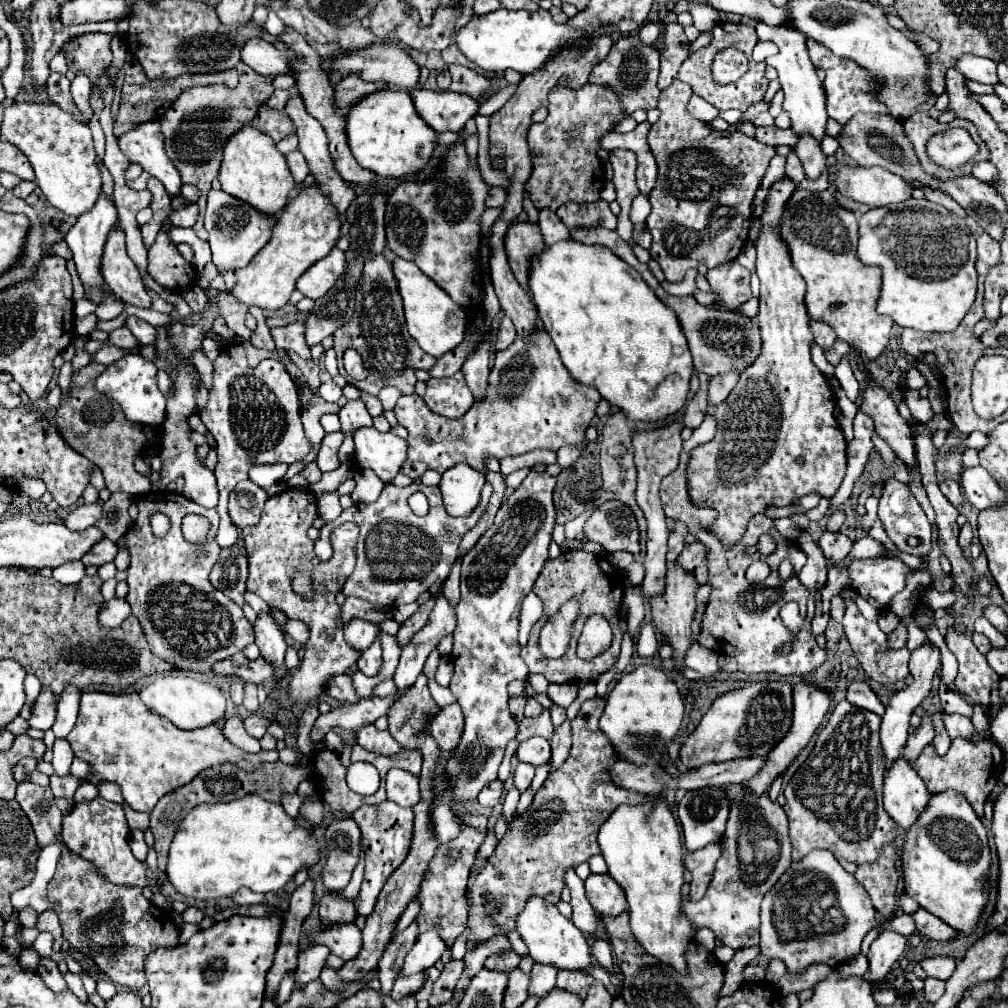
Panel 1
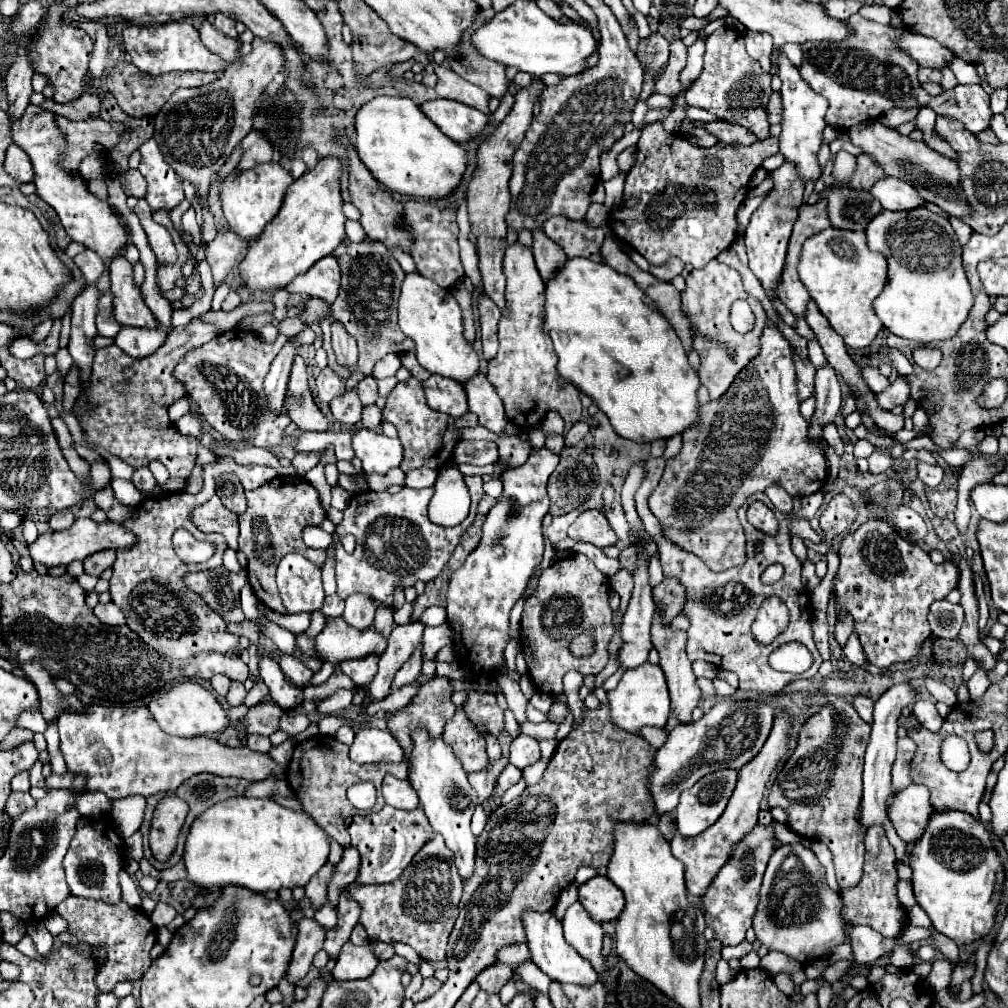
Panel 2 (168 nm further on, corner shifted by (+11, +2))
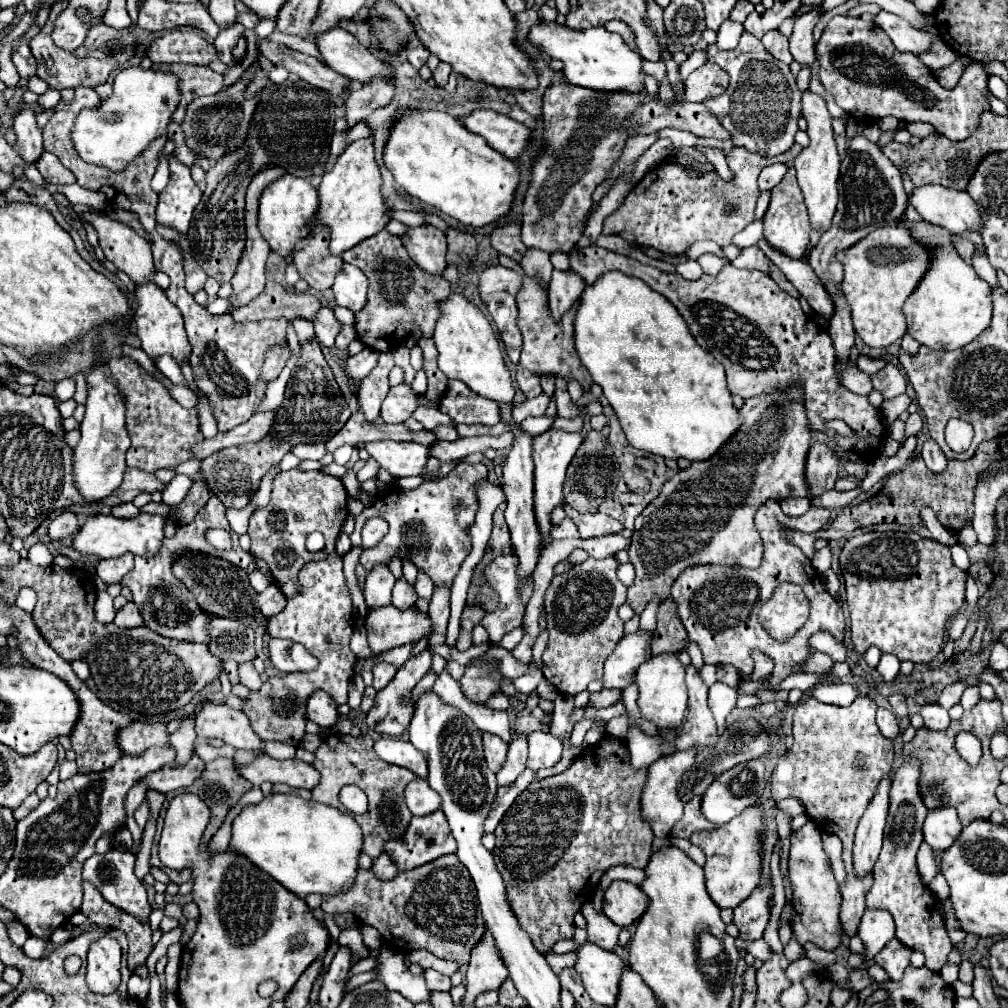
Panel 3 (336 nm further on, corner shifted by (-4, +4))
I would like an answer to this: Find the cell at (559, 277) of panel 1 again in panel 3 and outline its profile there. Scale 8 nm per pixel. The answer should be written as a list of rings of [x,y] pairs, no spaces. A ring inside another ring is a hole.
[[[606,272],[596,284],[586,286],[578,302],[574,318],[576,352],[592,380],[604,390],[628,442],[662,458],[688,458],[690,462],[716,454],[738,430],[738,410],[726,388],[724,366],[696,344],[676,308],[662,294],[648,288],[648,284],[624,276],[624,272]]]

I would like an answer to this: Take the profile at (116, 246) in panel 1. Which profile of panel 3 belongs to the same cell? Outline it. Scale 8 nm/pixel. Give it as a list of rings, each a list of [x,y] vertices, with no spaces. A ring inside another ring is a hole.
[[[146,280],[144,284],[136,284],[134,296],[138,300],[138,306],[134,308],[134,326],[136,326],[136,336],[142,342],[142,348],[150,358],[160,356],[160,354],[172,354],[178,362],[182,362],[184,356],[190,354],[190,344],[184,332],[184,322],[180,310],[166,298],[164,290],[156,286],[156,282]]]

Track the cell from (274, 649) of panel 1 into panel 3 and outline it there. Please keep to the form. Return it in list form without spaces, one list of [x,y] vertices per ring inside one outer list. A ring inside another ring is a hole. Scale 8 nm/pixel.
[[[316,692],[308,698],[308,704],[306,704],[306,716],[308,720],[316,722],[318,726],[334,726],[336,722],[336,702],[326,694],[326,692]]]

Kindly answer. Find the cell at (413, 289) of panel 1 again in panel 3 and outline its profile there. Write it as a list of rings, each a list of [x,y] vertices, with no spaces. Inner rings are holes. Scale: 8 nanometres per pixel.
[[[450,294],[438,304],[440,318],[434,328],[434,342],[438,348],[440,370],[454,380],[462,380],[470,390],[494,402],[512,402],[516,386],[510,378],[510,370],[504,364],[500,344],[486,316],[462,294]]]

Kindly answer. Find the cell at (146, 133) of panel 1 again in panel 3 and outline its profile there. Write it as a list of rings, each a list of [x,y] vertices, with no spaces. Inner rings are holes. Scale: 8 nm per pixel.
[[[170,156],[168,166],[170,182],[160,192],[156,220],[160,224],[176,228],[178,232],[186,232],[192,220],[192,212],[198,206],[203,193],[196,188],[196,182],[192,180],[190,166],[182,164],[176,156]]]

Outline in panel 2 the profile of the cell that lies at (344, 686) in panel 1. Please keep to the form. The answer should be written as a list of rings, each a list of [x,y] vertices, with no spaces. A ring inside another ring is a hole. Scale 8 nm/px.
[[[279,652],[279,656],[277,656],[275,660],[277,660],[279,668],[283,670],[285,678],[289,678],[295,686],[301,688],[301,686],[309,684],[309,680],[311,680],[311,670],[309,670],[301,660],[297,660],[295,656],[285,654],[285,652]]]

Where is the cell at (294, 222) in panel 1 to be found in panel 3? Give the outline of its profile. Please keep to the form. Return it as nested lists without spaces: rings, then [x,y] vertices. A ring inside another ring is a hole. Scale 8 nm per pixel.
[[[364,138],[348,144],[348,148],[338,156],[336,164],[330,170],[326,170],[322,176],[322,182],[318,186],[320,204],[316,216],[310,220],[310,234],[314,234],[320,228],[328,228],[330,252],[340,256],[348,248],[354,248],[362,240],[384,230],[388,216],[386,216],[386,206],[382,202],[380,184],[382,178],[378,172],[378,164],[374,160],[372,138]]]

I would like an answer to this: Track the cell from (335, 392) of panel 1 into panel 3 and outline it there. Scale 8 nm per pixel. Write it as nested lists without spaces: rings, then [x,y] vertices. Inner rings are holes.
[[[364,348],[360,354],[350,356],[344,366],[344,374],[346,374],[348,382],[358,384],[362,378],[366,378],[370,374],[370,370],[376,366],[376,362],[378,362],[378,352],[372,352],[370,348]]]

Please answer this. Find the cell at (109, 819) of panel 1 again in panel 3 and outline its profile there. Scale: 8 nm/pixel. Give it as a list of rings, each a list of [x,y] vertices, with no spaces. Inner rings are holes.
[[[112,848],[112,852],[106,852],[106,854],[92,854],[84,862],[82,880],[96,886],[96,890],[104,896],[106,902],[114,904],[116,908],[122,908],[124,912],[136,916],[142,922],[148,922],[152,908],[146,900],[146,890],[142,886],[142,880],[138,880],[134,874],[134,862],[136,862],[136,856],[132,852],[118,852],[114,848]]]

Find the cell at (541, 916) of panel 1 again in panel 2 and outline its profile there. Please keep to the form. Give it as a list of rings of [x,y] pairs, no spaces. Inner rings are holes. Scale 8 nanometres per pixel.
[[[529,912],[529,914],[525,914],[523,922],[525,922],[527,946],[531,950],[531,958],[551,980],[571,982],[571,984],[579,984],[579,986],[593,986],[599,980],[597,972],[589,966],[589,962],[585,962],[585,958],[581,958],[577,954],[577,950],[573,950],[573,946],[569,946],[565,942],[561,924],[553,912],[545,912],[545,914]]]

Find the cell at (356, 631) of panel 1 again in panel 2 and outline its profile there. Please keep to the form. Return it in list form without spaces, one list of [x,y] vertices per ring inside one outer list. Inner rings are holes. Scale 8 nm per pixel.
[[[353,594],[345,600],[345,612],[343,618],[351,626],[357,626],[357,630],[367,630],[373,624],[375,618],[375,600],[367,594]]]

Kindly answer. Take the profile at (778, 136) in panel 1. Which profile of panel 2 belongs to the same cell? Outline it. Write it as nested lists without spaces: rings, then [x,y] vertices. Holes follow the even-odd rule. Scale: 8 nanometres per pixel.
[[[707,122],[705,130],[713,134],[721,144],[753,144],[757,138],[749,134],[749,130],[741,130],[741,126],[733,126],[729,122]]]

